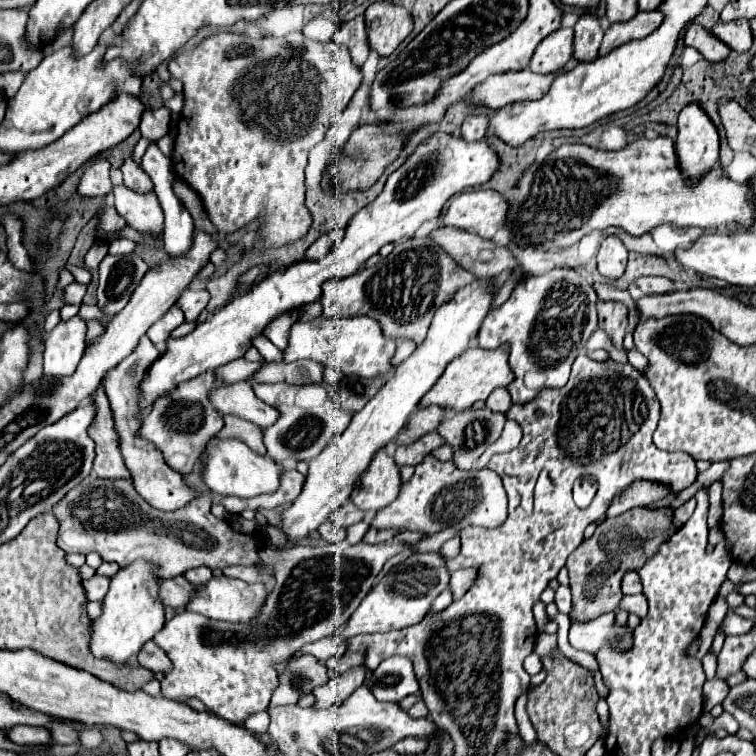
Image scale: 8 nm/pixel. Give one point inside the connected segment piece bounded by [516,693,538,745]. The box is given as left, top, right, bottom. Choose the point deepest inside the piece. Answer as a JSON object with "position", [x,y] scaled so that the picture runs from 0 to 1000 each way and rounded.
{"position":[697,967]}

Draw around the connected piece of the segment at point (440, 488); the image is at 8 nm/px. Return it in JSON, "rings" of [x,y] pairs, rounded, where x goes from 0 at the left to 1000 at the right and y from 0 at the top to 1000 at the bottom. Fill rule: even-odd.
{"rings":[[[571,602],[550,615],[542,636],[532,639],[532,649],[521,665],[497,676],[489,689],[492,700],[526,697],[532,702],[558,702],[574,708],[590,697],[608,702],[611,697],[638,694],[659,697],[669,687],[669,652],[653,623],[606,623],[598,612],[585,612]]]}

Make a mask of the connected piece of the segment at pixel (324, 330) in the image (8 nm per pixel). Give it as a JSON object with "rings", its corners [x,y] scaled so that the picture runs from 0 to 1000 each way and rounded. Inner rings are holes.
{"rings":[[[418,419],[410,427],[392,425],[384,435],[381,459],[376,462],[376,478],[394,478],[394,475],[413,475],[426,485],[439,485],[455,496],[474,496],[474,499],[497,499],[511,496],[516,491],[516,475],[524,464],[524,454],[511,448],[500,438],[500,427],[484,419],[468,422],[429,422]]]}

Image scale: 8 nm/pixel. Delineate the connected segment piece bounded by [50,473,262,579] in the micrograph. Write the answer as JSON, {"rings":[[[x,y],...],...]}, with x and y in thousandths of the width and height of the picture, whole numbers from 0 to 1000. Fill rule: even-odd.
{"rings":[[[251,626],[251,639],[262,644],[262,649],[272,649],[267,660],[257,660],[251,671],[243,671],[241,676],[220,679],[212,673],[204,673],[198,665],[193,665],[177,647],[172,634],[124,634],[122,639],[106,639],[95,649],[90,649],[66,676],[77,687],[79,700],[74,710],[74,721],[85,731],[106,731],[116,734],[119,729],[130,731],[135,742],[143,745],[156,745],[161,753],[169,750],[177,742],[196,742],[204,745],[204,758],[214,766],[225,766],[230,761],[246,758],[251,750],[272,747],[278,753],[296,753],[302,747],[339,747],[344,742],[341,729],[344,729],[344,710],[341,708],[315,708],[307,702],[302,689],[291,689],[278,679],[280,668],[280,649],[267,644],[262,639],[262,628]]]}

